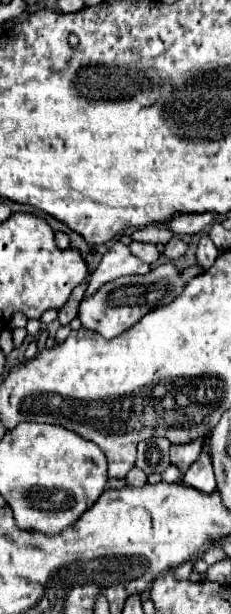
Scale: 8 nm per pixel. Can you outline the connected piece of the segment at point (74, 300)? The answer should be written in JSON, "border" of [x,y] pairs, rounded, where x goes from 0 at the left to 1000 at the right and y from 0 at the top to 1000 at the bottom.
{"border":[[[359,461],[351,467],[325,467],[325,471],[316,471],[316,480],[307,480],[307,484],[290,487],[290,493],[255,503],[255,516],[247,516],[247,520],[255,520],[264,529],[299,529],[307,520],[333,513],[333,503],[342,503],[342,493],[351,493],[368,474],[377,474],[377,461]]]}

